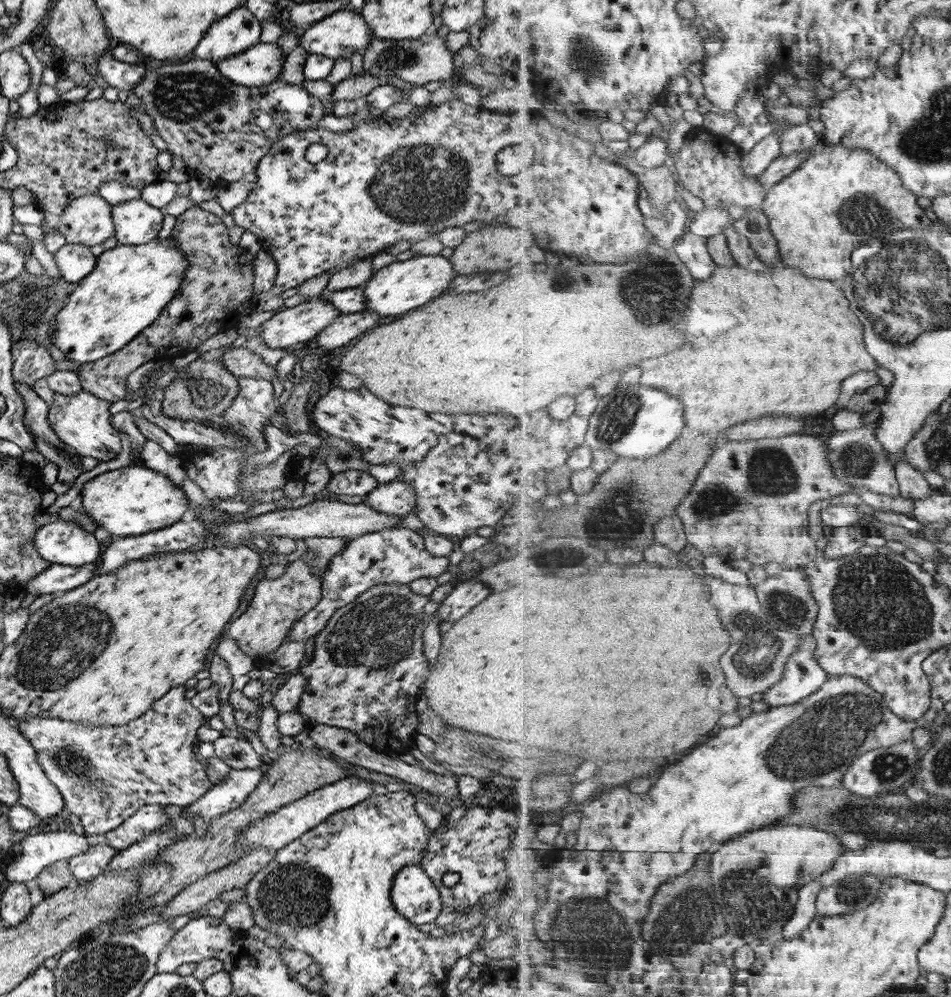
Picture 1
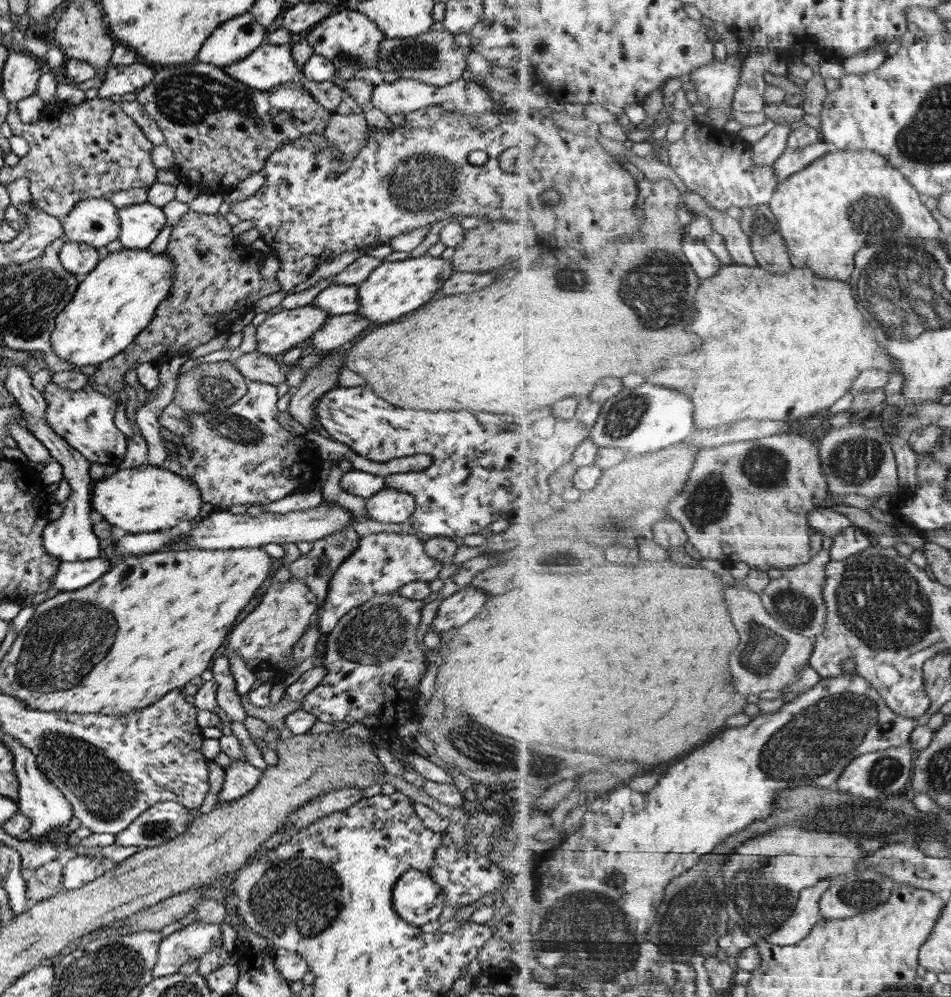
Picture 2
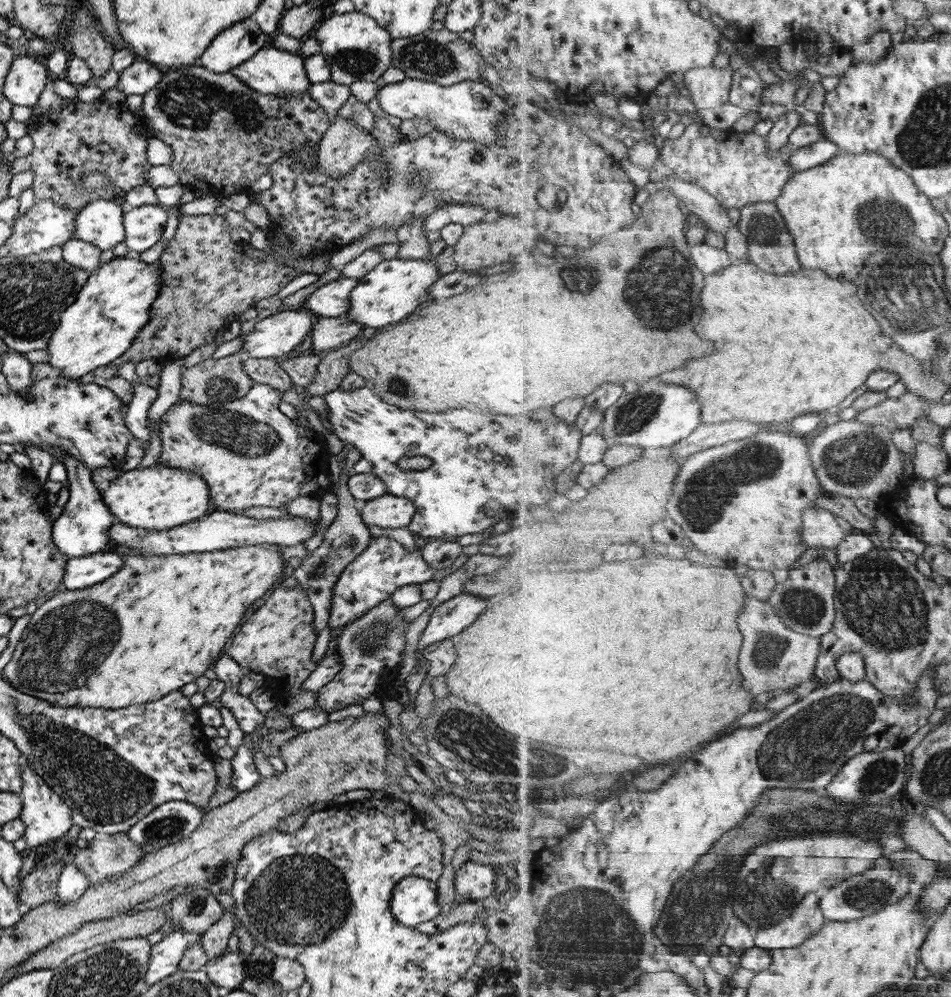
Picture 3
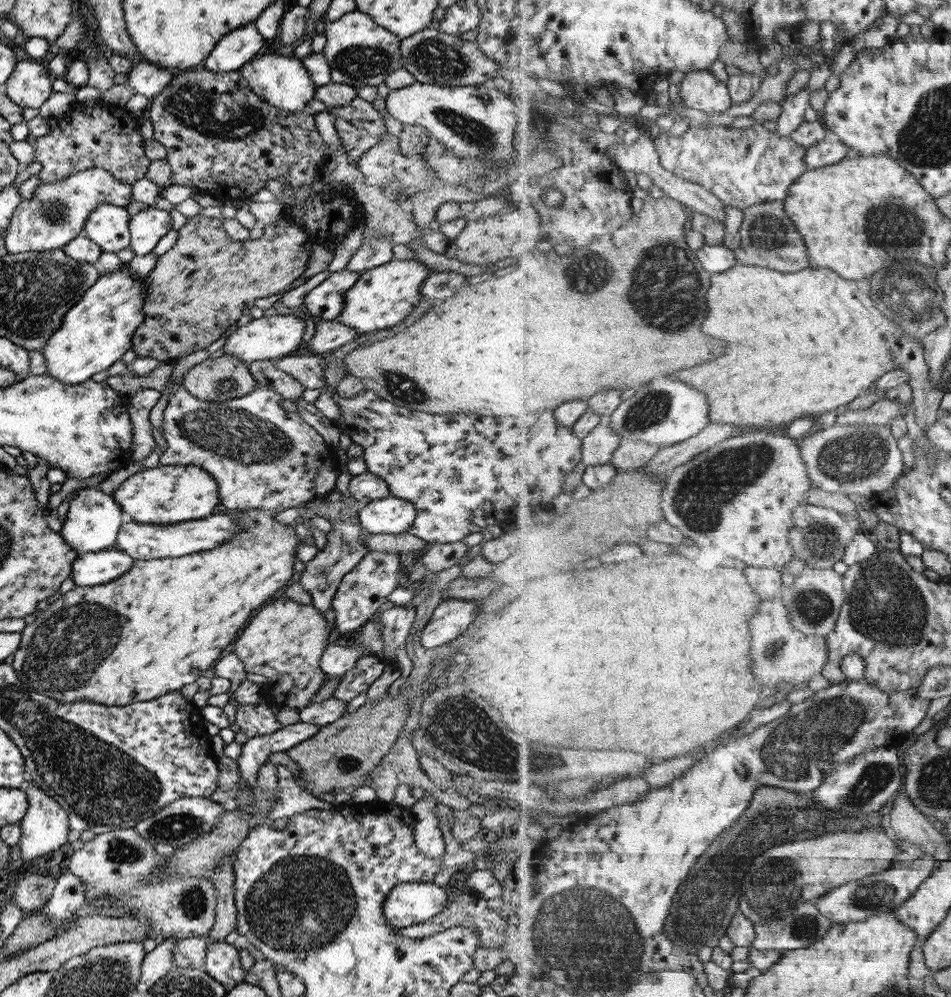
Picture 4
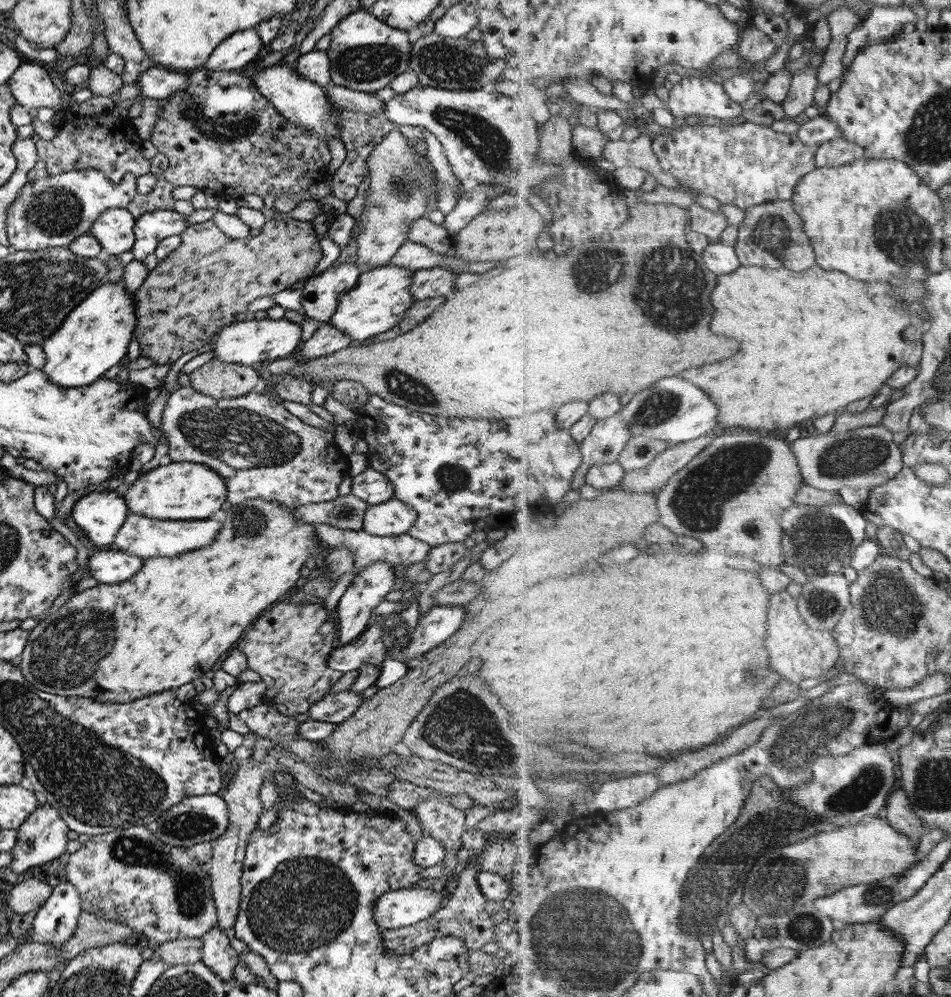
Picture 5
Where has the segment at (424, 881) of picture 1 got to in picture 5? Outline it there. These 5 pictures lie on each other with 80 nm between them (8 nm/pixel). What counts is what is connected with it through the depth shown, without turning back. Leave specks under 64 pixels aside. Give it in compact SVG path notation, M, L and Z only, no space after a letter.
M437 886L387 891L376 898L374 921L385 930L415 924L435 914L444 904L446 895Z

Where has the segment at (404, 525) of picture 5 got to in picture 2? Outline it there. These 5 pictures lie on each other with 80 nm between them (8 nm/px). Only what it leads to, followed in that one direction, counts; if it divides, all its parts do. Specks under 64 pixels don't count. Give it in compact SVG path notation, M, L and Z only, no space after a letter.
M384 486L365 499L364 508L371 520L399 524L408 520L414 504L415 499L408 492Z

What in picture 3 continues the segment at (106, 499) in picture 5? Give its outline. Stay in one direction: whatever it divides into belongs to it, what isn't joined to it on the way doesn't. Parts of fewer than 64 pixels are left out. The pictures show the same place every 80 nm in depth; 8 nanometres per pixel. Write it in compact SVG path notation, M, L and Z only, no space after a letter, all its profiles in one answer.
M65 455L60 462L65 466L67 472L68 499L63 505L60 515L53 519L51 524L50 537L55 548L68 559L103 551L105 544L110 540L108 528L113 522L114 516L104 505L100 492L93 487L89 468L77 459L73 459L71 455Z

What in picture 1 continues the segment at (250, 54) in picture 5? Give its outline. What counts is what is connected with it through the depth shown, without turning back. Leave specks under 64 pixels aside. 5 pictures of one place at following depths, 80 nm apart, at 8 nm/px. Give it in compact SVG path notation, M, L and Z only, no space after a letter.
M247 8L231 10L210 24L192 50L193 56L215 62L239 54L259 41L260 32L259 20Z

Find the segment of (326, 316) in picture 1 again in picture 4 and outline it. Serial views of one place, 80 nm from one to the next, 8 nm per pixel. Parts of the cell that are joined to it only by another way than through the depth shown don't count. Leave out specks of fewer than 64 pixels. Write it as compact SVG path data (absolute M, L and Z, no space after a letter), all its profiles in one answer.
M301 314L273 315L251 319L245 326L237 328L225 337L221 349L225 355L231 355L245 364L260 360L277 360L289 355L301 343L304 323Z

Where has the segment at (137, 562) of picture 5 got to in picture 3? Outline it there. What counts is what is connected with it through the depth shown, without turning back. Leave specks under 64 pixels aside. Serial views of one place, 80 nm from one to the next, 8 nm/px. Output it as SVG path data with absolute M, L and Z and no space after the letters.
M107 551L69 558L64 564L63 586L65 590L79 590L99 584L109 578L122 564L123 559L119 555Z

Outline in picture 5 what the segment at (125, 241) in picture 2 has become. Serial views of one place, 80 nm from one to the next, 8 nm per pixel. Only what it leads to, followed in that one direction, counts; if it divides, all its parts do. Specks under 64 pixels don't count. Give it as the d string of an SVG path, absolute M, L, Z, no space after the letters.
M155 210L139 215L135 219L135 242L131 247L133 259L141 262L147 272L155 266L154 248L164 238L181 235L187 228L186 218L175 211Z

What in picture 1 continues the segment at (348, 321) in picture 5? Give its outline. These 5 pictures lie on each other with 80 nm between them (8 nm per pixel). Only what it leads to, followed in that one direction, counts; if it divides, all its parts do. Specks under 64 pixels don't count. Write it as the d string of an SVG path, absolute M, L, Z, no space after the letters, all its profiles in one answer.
M440 255L416 256L402 262L393 262L385 268L373 272L361 286L366 300L365 311L378 314L382 322L392 320L407 311L419 308L439 293L446 292L447 286L454 276L448 258Z

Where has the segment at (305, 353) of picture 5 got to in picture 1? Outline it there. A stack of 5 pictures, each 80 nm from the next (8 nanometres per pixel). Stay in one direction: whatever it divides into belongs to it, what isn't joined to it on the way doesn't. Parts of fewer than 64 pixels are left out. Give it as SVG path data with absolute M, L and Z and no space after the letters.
M365 310L354 313L340 313L314 339L323 351L339 348L339 346L357 338L359 334L370 331L381 322L378 314Z

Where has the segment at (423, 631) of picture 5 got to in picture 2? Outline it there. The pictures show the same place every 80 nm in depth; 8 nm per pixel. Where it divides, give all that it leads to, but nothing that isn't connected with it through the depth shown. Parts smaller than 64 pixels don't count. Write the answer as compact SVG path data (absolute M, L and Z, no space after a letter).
M467 585L444 598L437 609L429 629L438 636L446 636L449 628L465 624L485 604L487 594Z

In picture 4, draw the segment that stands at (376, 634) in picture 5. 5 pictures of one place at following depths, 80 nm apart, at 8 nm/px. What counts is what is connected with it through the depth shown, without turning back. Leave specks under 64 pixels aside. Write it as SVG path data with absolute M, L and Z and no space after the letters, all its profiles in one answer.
M327 644L326 648L323 649L319 659L319 668L321 673L325 675L327 681L331 680L337 675L345 674L349 672L357 657L360 657L362 648L360 646L354 646L349 644L348 646Z

